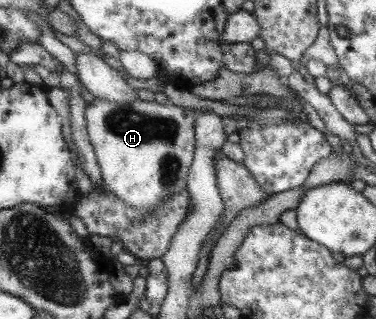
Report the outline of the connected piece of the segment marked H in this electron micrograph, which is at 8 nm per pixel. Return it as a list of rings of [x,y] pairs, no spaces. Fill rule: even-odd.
[[[94,97],[85,105],[84,118],[102,185],[126,205],[151,216],[158,203],[186,188],[194,154],[192,122],[196,114],[206,112],[208,109],[161,105],[137,97],[123,103]]]

